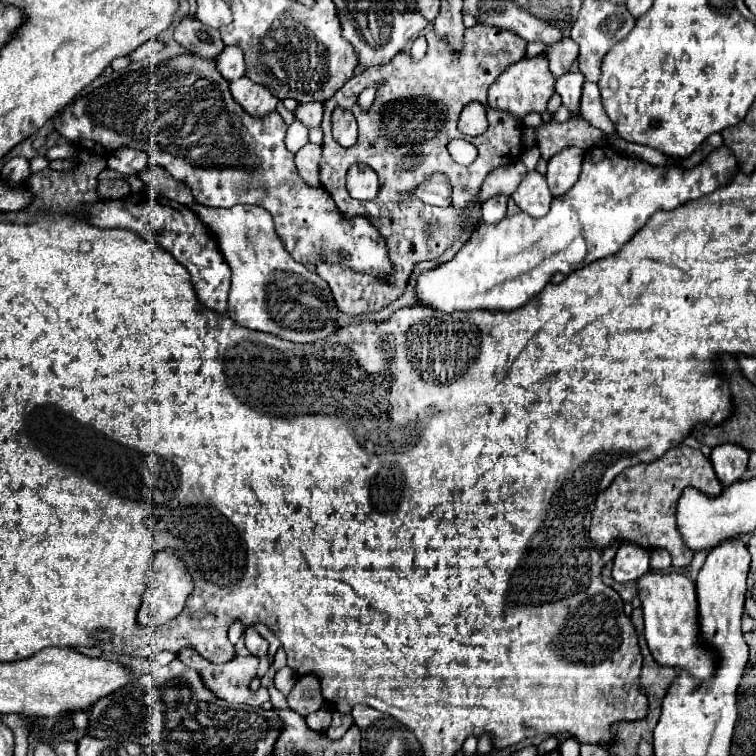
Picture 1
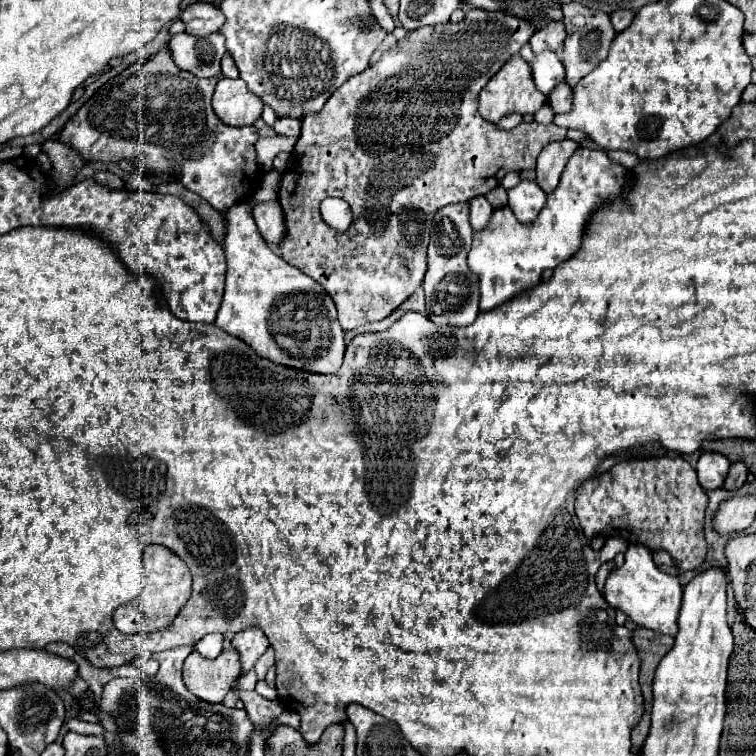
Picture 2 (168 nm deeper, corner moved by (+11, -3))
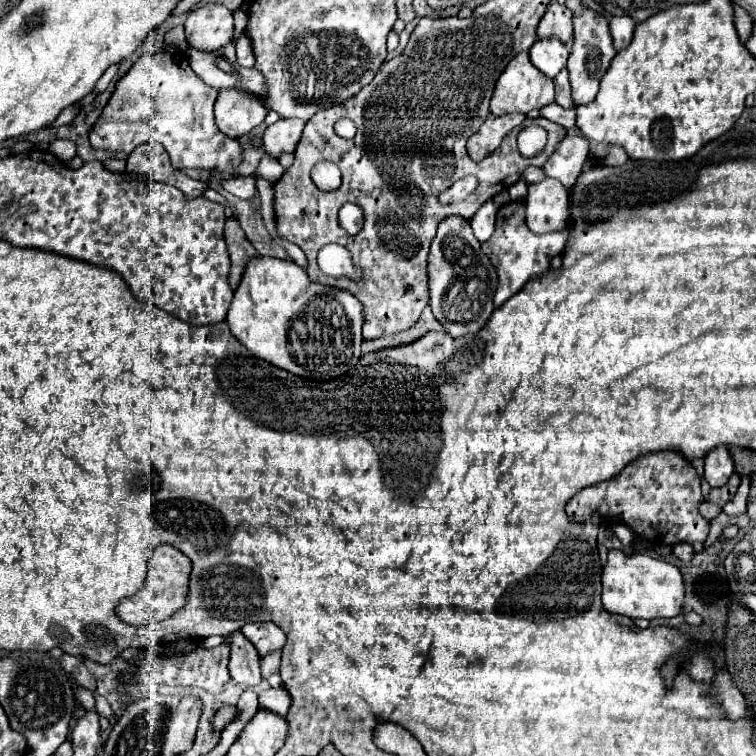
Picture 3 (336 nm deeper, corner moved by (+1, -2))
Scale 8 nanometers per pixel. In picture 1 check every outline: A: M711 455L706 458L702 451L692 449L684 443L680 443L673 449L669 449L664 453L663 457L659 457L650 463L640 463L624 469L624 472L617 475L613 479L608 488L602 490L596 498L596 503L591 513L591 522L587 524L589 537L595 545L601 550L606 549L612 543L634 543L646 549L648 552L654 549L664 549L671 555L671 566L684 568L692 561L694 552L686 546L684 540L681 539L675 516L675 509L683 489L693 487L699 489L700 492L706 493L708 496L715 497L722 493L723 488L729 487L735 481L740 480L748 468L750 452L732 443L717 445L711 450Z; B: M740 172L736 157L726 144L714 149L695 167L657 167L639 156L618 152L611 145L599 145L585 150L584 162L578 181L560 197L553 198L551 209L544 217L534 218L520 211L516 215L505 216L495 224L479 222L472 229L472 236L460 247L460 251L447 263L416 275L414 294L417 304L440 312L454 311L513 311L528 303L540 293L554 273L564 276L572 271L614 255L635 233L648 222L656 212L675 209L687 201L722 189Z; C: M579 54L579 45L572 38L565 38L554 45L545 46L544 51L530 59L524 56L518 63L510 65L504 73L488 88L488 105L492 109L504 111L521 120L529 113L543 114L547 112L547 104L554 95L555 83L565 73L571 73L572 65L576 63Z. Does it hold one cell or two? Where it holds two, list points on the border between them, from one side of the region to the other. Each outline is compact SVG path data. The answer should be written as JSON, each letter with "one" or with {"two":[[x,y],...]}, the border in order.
{"A":{"two":[[709,458],[713,471],[723,487]]},"B":"one","C":{"two":[[544,51],[548,70],[556,80]]}}

